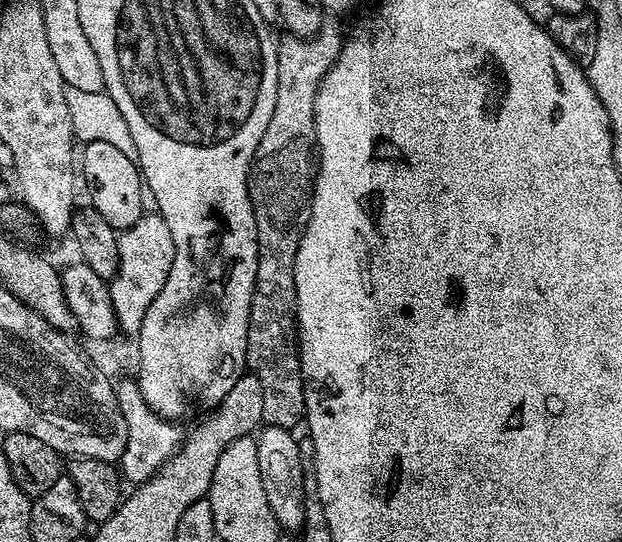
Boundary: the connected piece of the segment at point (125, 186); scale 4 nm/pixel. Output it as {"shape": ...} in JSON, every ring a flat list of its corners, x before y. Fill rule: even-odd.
{"shape":[[86,142,79,154,79,170,85,173,89,185,89,198,93,209,97,210,107,224,116,232,131,228,141,219,143,207,143,179,133,154,119,152,115,144,106,142]]}

